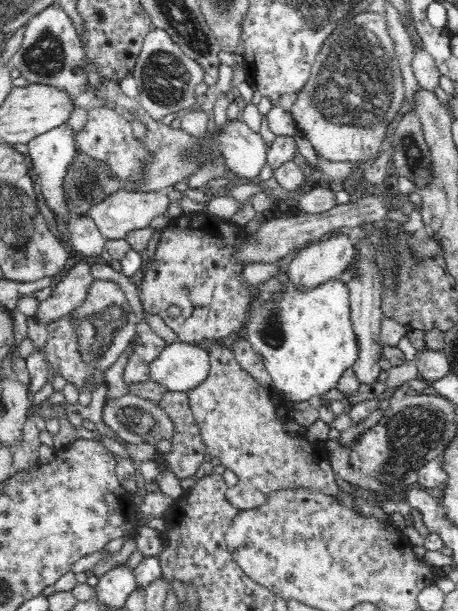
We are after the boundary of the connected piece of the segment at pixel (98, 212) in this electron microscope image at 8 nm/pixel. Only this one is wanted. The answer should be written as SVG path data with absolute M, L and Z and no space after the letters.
M117 190L111 196L105 196L105 200L91 204L88 208L88 216L94 221L105 239L126 239L127 234L133 230L149 227L151 221L158 216L166 215L169 199L163 191L151 192L126 192Z

